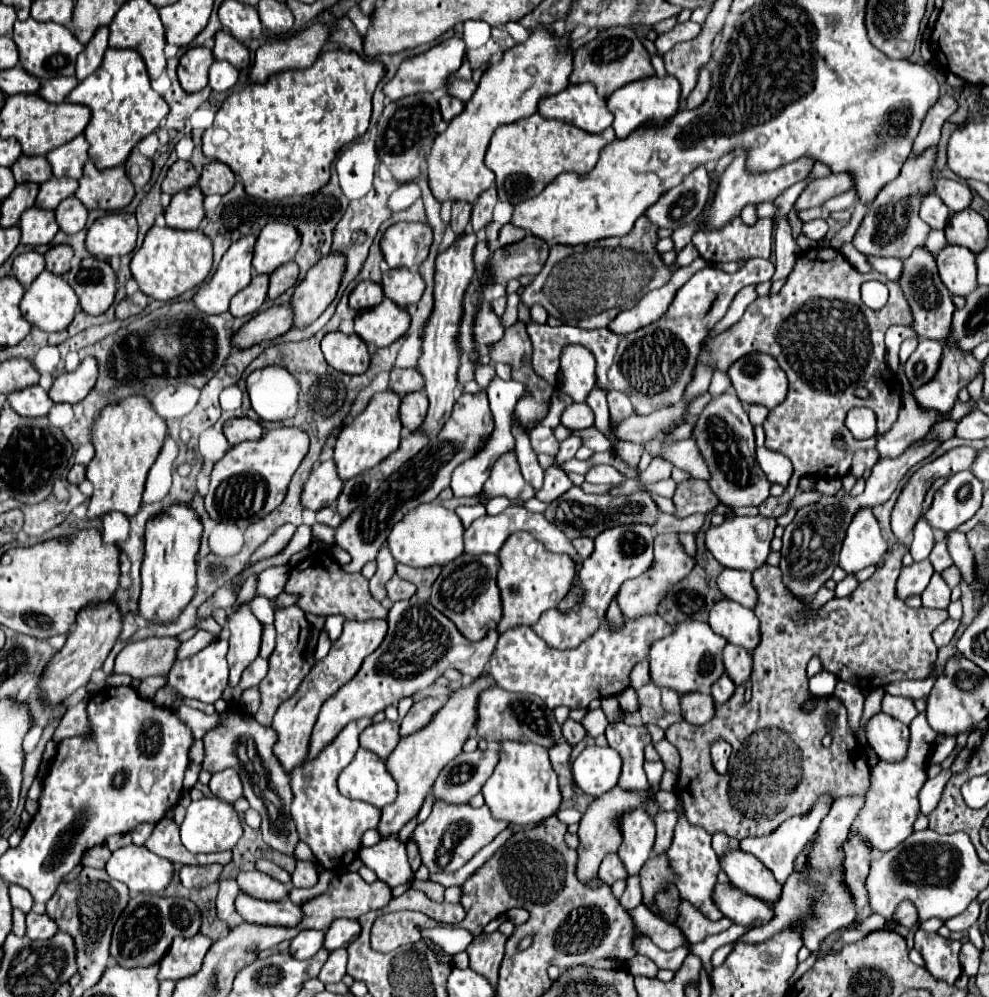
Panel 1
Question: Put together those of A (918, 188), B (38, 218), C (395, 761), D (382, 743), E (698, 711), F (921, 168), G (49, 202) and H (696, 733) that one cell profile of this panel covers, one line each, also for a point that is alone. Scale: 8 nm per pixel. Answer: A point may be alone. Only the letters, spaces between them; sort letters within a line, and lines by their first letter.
A F
B
C
D
E
G
H

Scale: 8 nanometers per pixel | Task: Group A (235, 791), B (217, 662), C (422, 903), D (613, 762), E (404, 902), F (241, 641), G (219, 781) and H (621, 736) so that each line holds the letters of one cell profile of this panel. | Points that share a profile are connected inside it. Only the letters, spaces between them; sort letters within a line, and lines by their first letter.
A G
B
C E
D
F
H

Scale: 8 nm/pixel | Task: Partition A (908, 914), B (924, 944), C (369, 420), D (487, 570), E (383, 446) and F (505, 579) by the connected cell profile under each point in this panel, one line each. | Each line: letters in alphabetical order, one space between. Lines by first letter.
A
B
C E
D
F

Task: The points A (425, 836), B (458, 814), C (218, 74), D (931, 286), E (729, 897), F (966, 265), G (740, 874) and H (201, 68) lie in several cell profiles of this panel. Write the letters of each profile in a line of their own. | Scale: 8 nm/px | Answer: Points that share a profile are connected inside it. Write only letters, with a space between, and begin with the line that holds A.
A B
C
D
E
F
G
H

